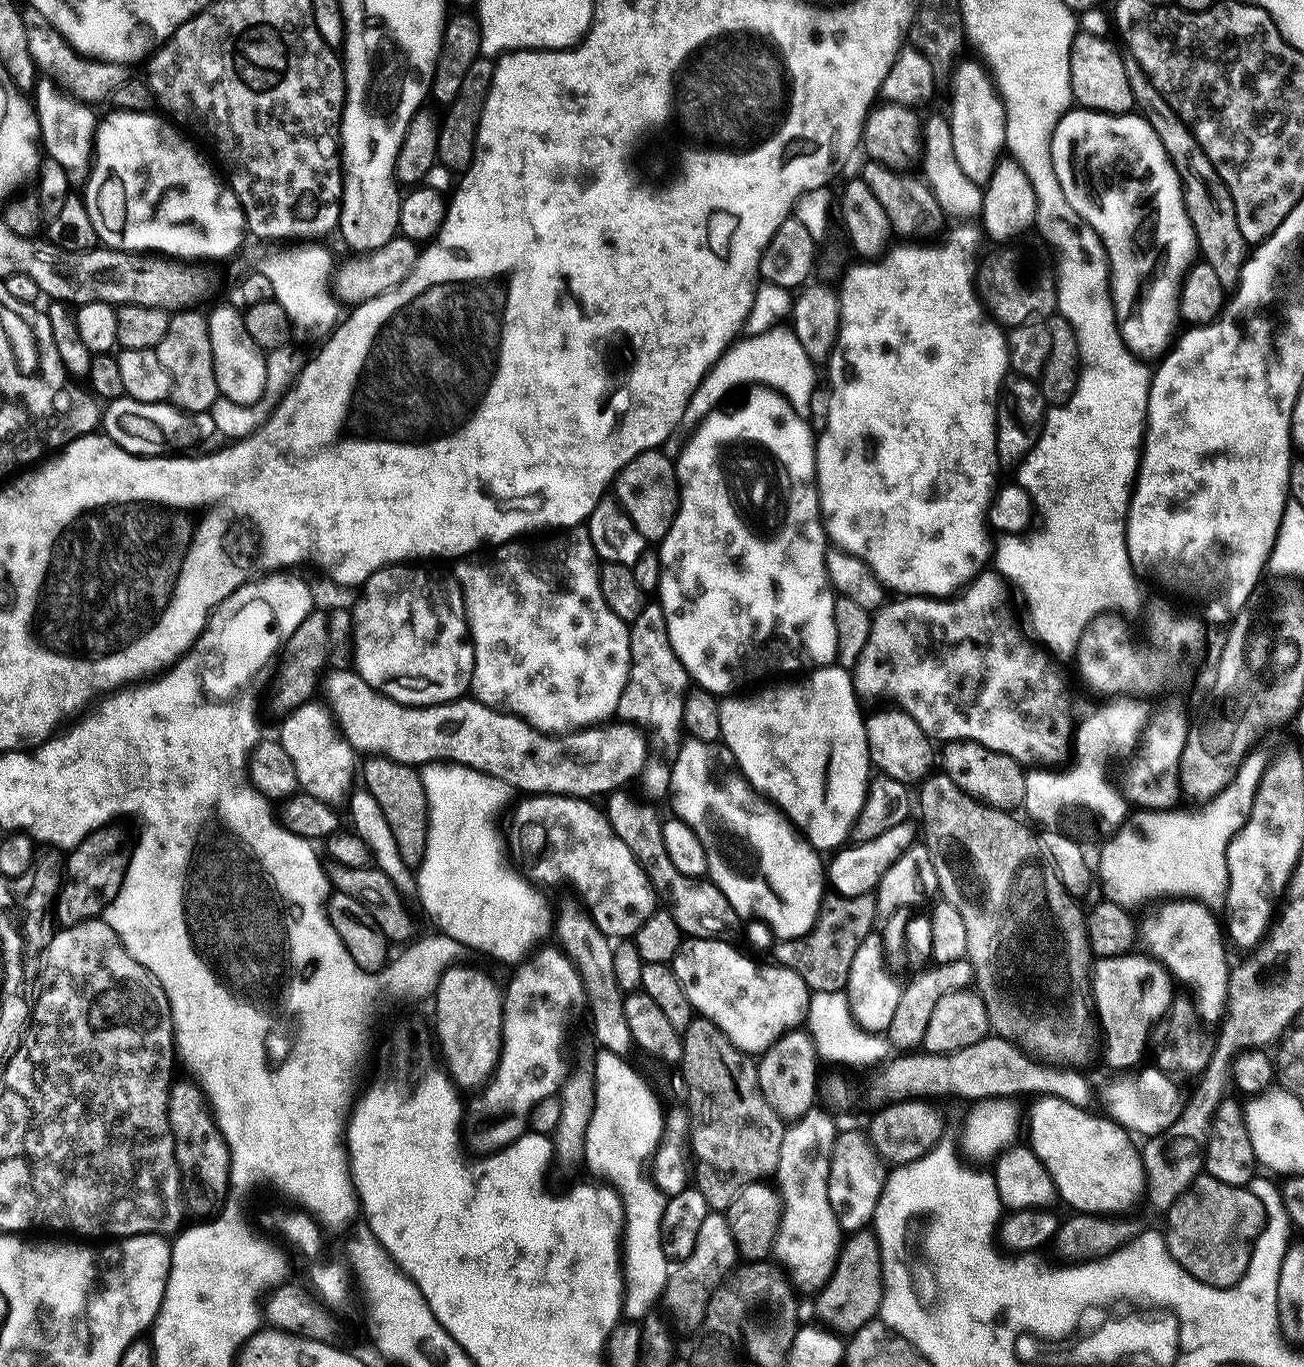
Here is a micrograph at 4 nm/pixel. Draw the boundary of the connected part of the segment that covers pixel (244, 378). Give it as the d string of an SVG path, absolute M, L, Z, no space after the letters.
M221 302L213 312L207 313L210 346L214 350L214 378L221 397L239 404L254 404L264 396L266 386L265 349L259 348L246 330L244 313L234 305Z

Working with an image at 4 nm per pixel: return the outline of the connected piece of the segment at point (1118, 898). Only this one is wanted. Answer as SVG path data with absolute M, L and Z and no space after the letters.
M1258 746L1251 750L1239 766L1233 780L1220 791L1211 801L1195 810L1155 810L1137 809L1123 823L1120 834L1109 837L1098 862L1096 872L1099 878L1098 886L1106 891L1105 899L1127 908L1158 896L1168 898L1195 899L1208 906L1214 912L1223 911L1227 905L1228 896L1228 867L1225 852L1233 843L1238 830L1248 820L1253 800L1256 797L1257 786L1264 776L1272 760L1272 754L1265 746Z

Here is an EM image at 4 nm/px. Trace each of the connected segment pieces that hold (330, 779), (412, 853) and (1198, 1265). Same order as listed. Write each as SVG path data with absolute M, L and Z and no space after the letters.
M309 702L301 705L300 708L294 709L288 715L283 717L284 725L280 728L278 741L289 754L294 770L297 771L297 782L303 791L309 796L318 798L323 804L339 805L349 795L350 789L353 787L352 775L358 772L358 753L355 748L351 748L347 740L341 734L339 728L336 727L335 719L327 707L323 703Z
M373 755L365 760L368 761L362 764L363 787L372 795L374 802L382 806L382 814L386 814L386 822L394 834L402 862L406 862L408 868L419 869L428 841L428 799L419 771L413 765L392 760L389 756Z
M1199 1174L1178 1199L1166 1208L1168 1232L1163 1233L1168 1253L1198 1282L1231 1288L1249 1268L1253 1246L1267 1220L1265 1204L1245 1185L1224 1183Z

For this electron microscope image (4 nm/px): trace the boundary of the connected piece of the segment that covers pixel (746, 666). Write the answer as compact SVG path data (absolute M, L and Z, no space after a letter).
M756 386L751 389L752 392L744 400L744 405L733 407L731 411L738 416L738 436L748 436L748 438L756 438L756 440L762 440L764 444L768 444L778 456L782 462L788 464L788 470L792 474L792 480L796 486L756 486L756 490L752 492L746 484L742 484L738 478L720 478L720 472L716 466L708 466L708 468L700 468L702 464L694 462L694 466L688 462L688 466L682 466L682 468L676 468L676 477L680 480L680 508L676 511L676 517L674 518L674 526L670 526L670 530L665 534L664 539L659 541L658 551L660 553L660 586L658 589L658 603L660 609L666 614L666 630L670 634L670 646L674 646L674 654L678 654L678 658L682 662L682 666L688 671L689 677L699 687L711 692L713 696L717 698L727 697L729 694L735 693L736 688L740 683L752 684L759 676L772 676L768 678L776 678L779 672L796 672L792 674L800 674L805 670L811 670L814 668L827 668L836 659L836 635L834 634L834 602L836 596L834 595L834 589L832 583L828 581L828 571L826 570L826 562L824 561L824 554L826 551L826 524L820 514L820 492L816 489L816 440L814 439L814 433L809 427L809 421L805 417L800 416L795 410L792 409L792 404L787 398L781 396L775 388L766 388L763 386Z

